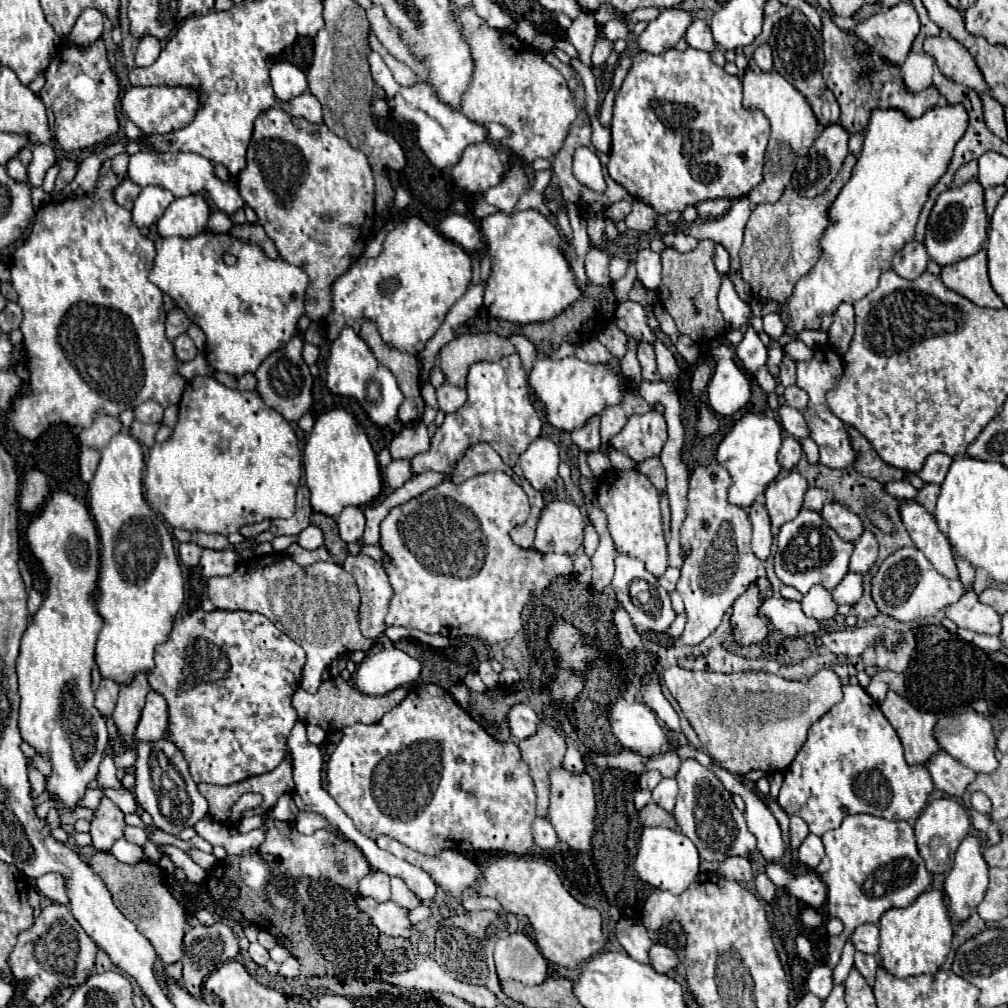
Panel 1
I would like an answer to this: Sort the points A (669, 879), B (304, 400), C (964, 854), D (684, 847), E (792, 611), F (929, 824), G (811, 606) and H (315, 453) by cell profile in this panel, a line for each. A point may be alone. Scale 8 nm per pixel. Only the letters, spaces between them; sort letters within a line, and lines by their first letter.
A D
B
C
E
F
G
H

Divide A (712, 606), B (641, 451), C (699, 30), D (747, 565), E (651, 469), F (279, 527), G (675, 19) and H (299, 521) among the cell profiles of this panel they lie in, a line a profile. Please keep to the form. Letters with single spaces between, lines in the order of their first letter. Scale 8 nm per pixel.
A D
B
C
E
F H
G

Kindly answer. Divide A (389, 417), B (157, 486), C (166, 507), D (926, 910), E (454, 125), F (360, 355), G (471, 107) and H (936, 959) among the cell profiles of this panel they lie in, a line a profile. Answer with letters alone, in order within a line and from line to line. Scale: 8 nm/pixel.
A F
B C
D H
E
G

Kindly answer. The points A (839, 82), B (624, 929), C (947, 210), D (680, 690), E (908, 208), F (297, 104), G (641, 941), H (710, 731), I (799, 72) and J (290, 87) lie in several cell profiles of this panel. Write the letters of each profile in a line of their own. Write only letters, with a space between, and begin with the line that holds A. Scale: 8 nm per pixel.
A
B G
C
D H
E
F
I
J

